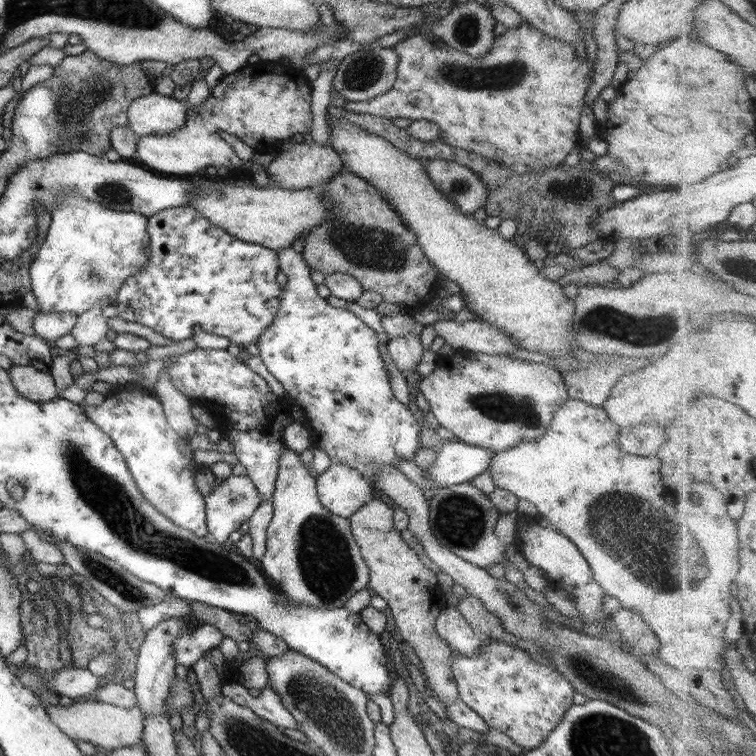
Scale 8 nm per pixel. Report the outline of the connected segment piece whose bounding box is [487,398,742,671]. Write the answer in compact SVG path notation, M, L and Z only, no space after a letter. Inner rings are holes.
M568 398L568 402L554 414L550 429L546 431L546 435L542 439L522 442L508 450L494 453L491 456L487 470L490 472L494 487L509 490L519 500L532 502L536 506L543 523L560 531L578 547L582 556L591 566L594 581L604 589L606 595L617 598L620 601L621 608L636 611L642 616L656 633L661 646L659 648L659 658L668 666L675 669L695 668L698 670L720 671L722 670L722 658L724 658L724 655L726 658L724 652L728 651L726 628L728 628L728 621L732 618L732 604L730 604L732 602L732 584L740 576L740 548L742 548L742 542L740 542L740 536L738 536L738 524L728 514L729 503L726 500L726 495L713 484L686 484L686 482L682 482L678 486L676 481L672 480L665 464L657 455L643 457L621 452L621 448L617 443L619 430L620 427L610 421L602 407L590 406L575 398ZM674 482L675 488L682 488L682 492L680 492L682 496L698 496L698 498L688 498L688 500L686 498L674 498L674 526L670 526L670 524L664 524L666 518L664 518L664 512L660 512L660 500L664 500L664 487L668 483Z

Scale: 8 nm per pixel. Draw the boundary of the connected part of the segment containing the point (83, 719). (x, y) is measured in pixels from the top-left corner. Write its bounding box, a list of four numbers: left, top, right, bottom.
[47,700,144,751]

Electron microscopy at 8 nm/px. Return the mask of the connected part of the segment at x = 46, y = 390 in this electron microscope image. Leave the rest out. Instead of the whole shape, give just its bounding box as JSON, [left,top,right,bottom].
[8,365,60,403]

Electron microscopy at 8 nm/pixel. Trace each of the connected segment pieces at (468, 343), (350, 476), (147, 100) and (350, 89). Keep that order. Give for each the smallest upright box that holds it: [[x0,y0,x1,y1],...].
[[430,320,522,357],[316,461,375,519],[127,92,186,138],[333,44,399,103]]

